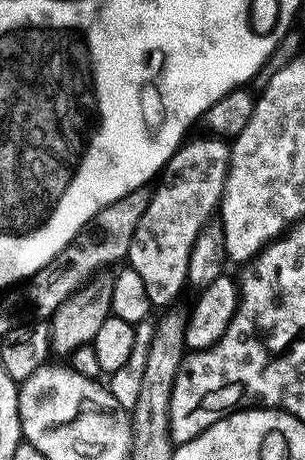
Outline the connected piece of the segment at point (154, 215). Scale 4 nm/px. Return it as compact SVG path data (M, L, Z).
M207 137L185 141L164 165L164 183L152 190L150 204L146 212L142 212L142 220L138 220L138 228L134 228L126 262L131 270L138 272L142 284L146 284L146 296L156 308L173 305L180 289L185 289L190 248L194 248L198 232L202 232L205 224L217 213L224 197L230 146L227 141Z

